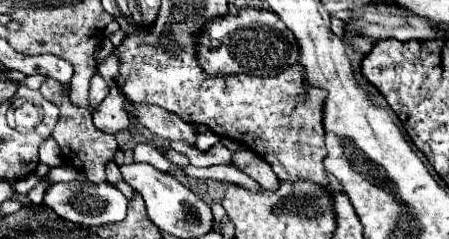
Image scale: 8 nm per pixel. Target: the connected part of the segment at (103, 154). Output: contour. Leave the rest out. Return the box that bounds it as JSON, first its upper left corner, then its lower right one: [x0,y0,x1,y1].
[39,72,120,184]

